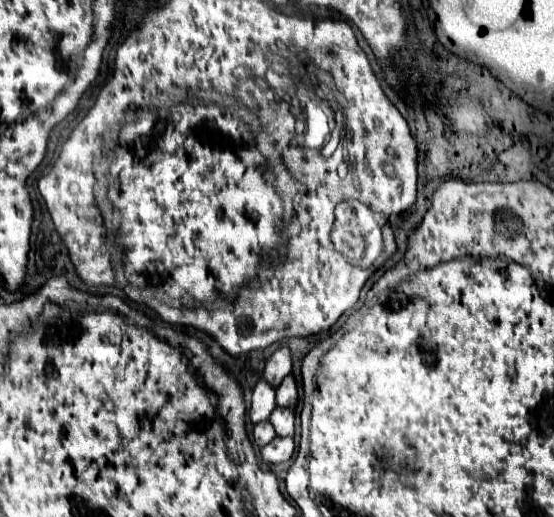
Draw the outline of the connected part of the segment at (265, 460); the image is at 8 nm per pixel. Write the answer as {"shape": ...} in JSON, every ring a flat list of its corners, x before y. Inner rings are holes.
{"shape":[[275,437,269,445,261,449,261,465,273,467,279,463,287,463,293,455,293,439,291,437]]}

